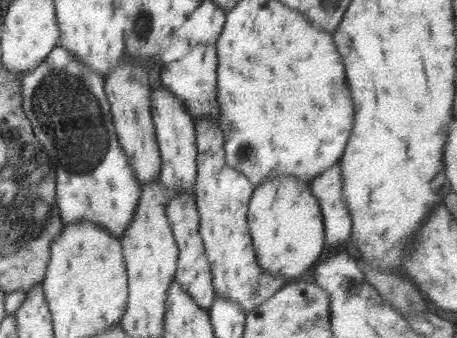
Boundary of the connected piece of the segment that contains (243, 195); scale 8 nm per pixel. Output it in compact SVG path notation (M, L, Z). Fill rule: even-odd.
M201 116L197 117L194 125L197 151L199 151L194 184L194 197L199 215L198 231L210 264L215 295L239 304L248 314L288 283L281 273L275 275L265 273L257 262L247 220L248 204L256 186L253 186L241 171L227 166L220 123Z

